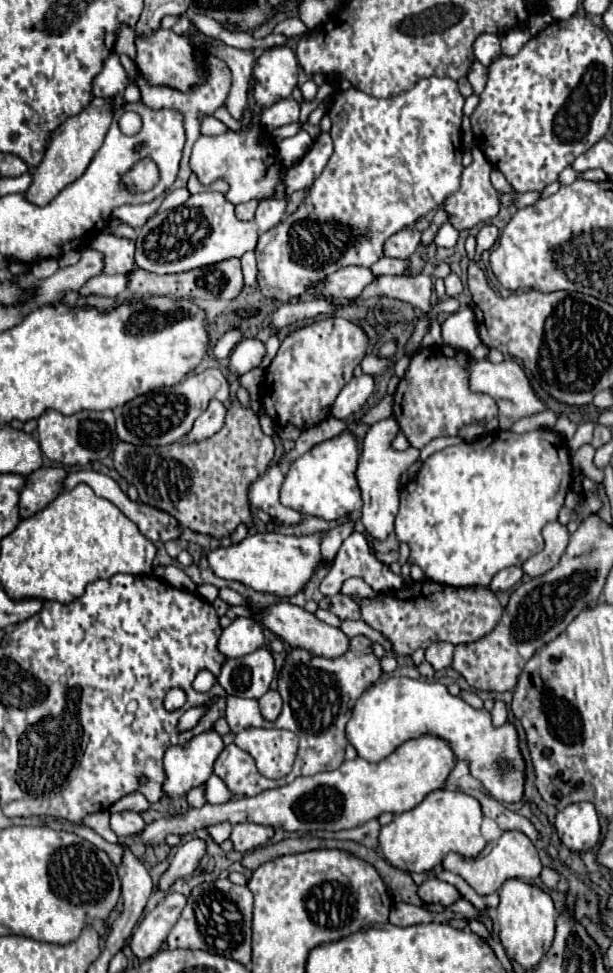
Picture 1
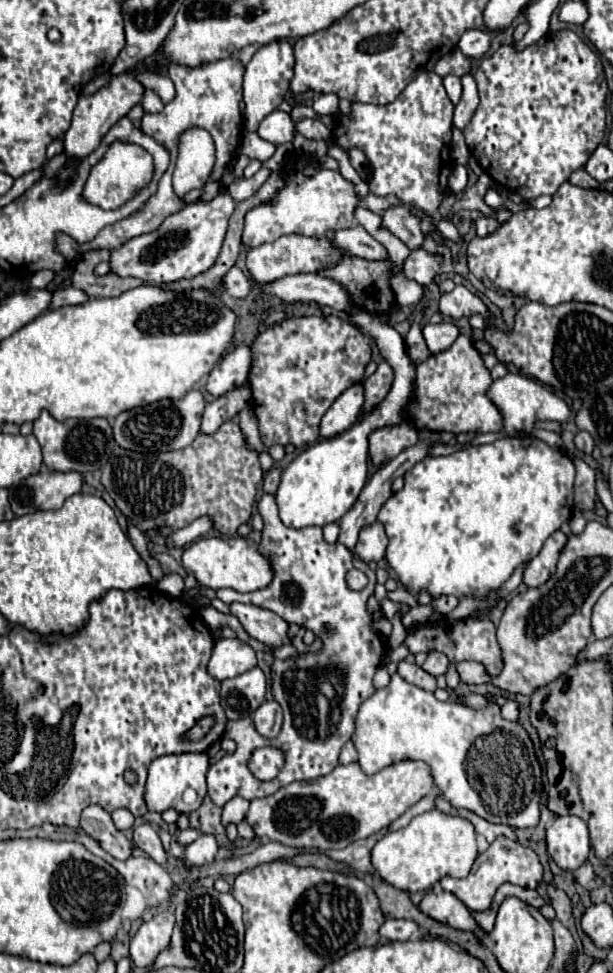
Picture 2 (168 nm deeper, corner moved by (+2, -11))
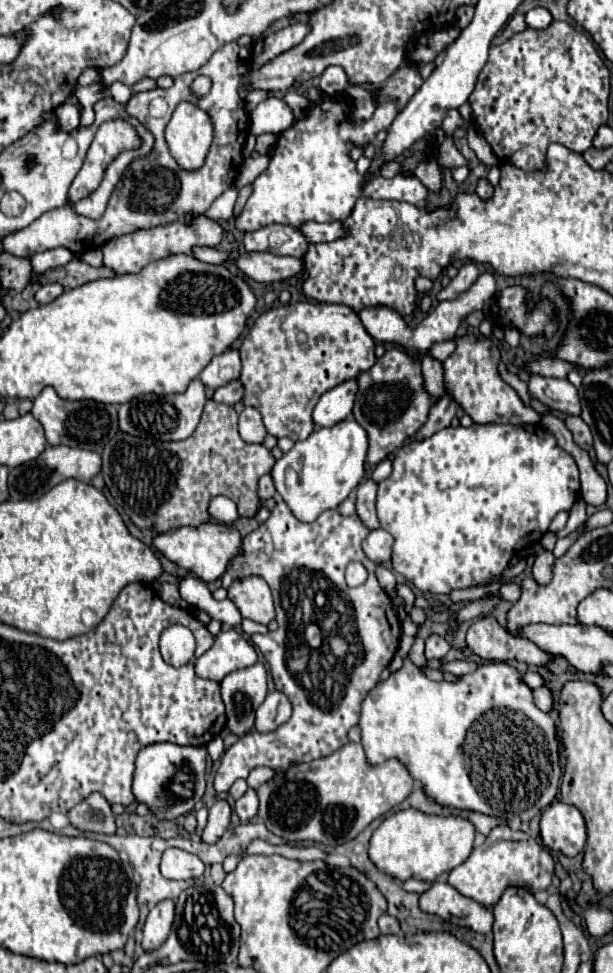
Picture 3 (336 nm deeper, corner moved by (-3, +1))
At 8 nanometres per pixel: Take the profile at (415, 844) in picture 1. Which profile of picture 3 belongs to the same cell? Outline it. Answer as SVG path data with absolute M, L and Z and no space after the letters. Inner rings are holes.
M407 808L385 818L381 826L373 832L369 856L381 872L397 878L399 882L407 878L433 882L437 880L437 876L451 872L469 858L473 850L473 840L475 826L467 818L435 816L415 808Z

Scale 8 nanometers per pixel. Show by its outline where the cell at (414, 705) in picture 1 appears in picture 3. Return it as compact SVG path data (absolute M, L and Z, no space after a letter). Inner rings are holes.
M405 660L401 670L379 682L363 698L359 728L361 744L365 748L369 764L379 764L393 756L397 760L403 760L411 776L423 784L427 796L443 806L475 810L503 818L513 818L513 814L517 814L523 822L527 822L553 802L559 788L561 764L555 722L549 714L541 712L533 704L531 690L521 682L521 674L505 662L483 664L483 668L477 668L475 672L465 674L459 682L451 684L429 680L415 664ZM471 726L479 726L477 734L469 740L469 748L473 744L477 752L463 752L465 738Z

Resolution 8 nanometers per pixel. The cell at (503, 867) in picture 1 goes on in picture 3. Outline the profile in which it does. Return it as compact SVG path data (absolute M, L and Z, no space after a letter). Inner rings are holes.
M507 824L497 826L483 846L477 846L471 856L457 868L449 872L449 884L457 888L463 896L473 898L483 906L495 906L499 896L507 886L527 886L535 892L547 890L553 876L551 854L531 836L523 832L513 832Z

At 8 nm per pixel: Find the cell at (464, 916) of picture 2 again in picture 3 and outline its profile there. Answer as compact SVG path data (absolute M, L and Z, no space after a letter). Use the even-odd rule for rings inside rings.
M435 880L427 892L421 894L419 906L427 914L435 914L451 924L467 926L475 932L491 932L493 914L479 902L463 896L451 884Z

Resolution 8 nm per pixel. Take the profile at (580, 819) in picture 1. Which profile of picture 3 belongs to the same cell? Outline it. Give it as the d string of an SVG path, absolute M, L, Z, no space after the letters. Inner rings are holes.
M553 802L541 816L541 840L549 850L577 856L587 842L587 826L583 814L563 802Z

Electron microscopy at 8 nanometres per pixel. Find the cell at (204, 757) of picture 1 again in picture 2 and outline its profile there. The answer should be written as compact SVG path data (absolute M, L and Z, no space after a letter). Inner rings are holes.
M204 752L200 754L174 754L174 756L160 756L152 760L148 768L148 780L146 780L146 808L150 812L164 812L168 808L174 808L178 814L190 814L206 796L206 772L208 772L208 756ZM186 788L192 788L198 792L198 798L194 804L182 802L182 792Z

